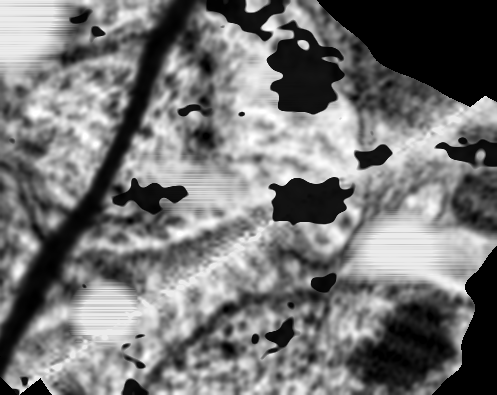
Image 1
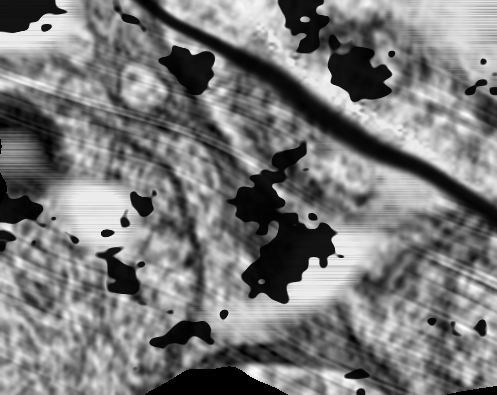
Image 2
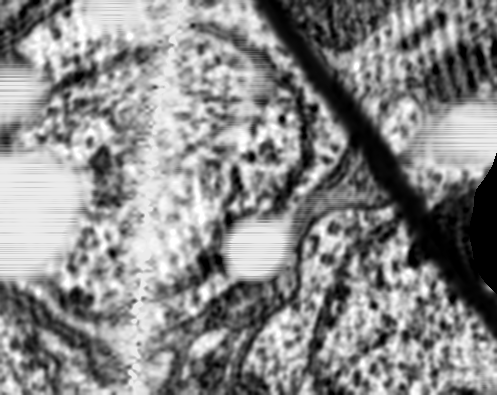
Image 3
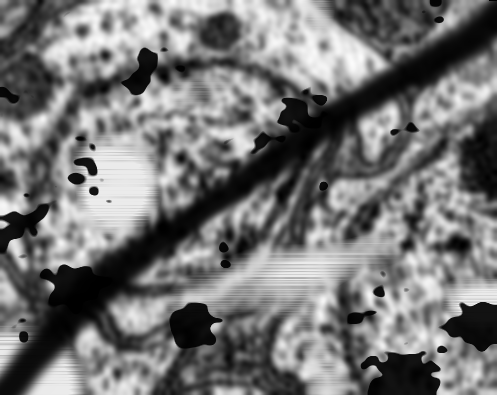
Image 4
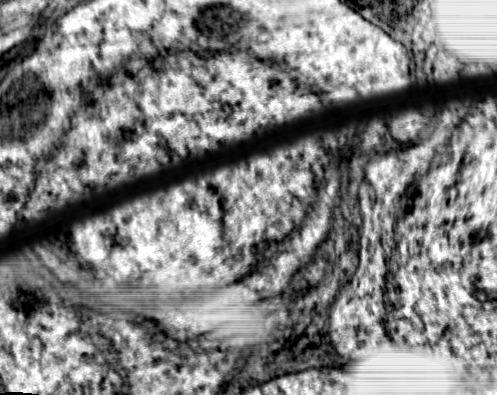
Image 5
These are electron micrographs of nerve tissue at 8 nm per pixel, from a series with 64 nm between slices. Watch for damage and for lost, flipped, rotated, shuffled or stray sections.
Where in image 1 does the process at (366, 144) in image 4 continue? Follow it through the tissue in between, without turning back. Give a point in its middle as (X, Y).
(326, 229)

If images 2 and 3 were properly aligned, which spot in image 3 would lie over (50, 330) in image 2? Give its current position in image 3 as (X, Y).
(487, 359)

